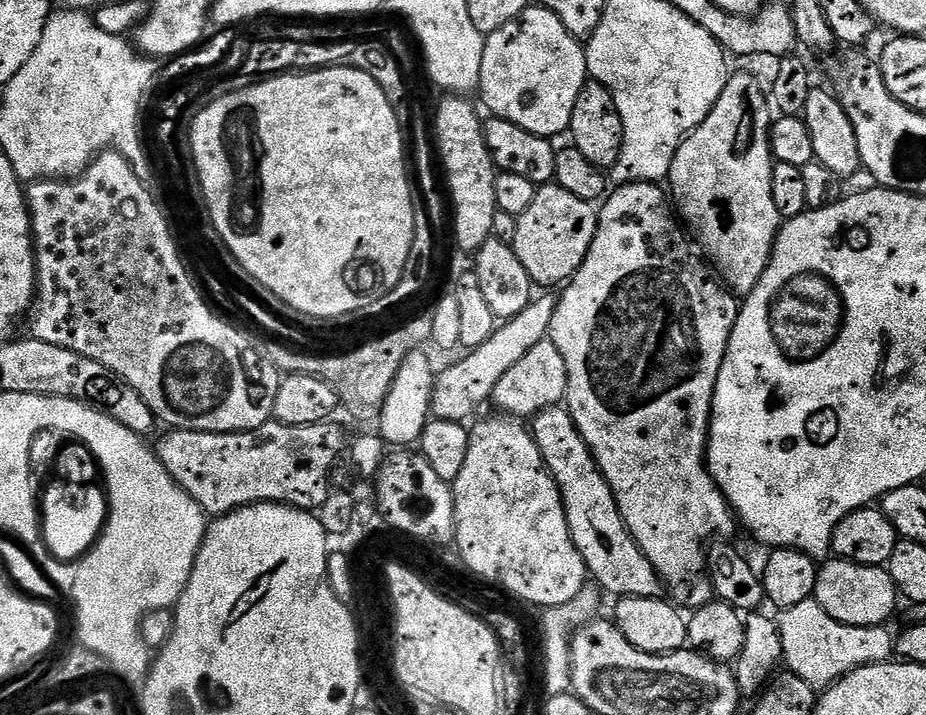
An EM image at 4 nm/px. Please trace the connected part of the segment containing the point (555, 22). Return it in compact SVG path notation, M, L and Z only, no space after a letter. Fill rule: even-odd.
M529 6L502 30L487 33L478 93L495 119L514 122L530 134L565 135L572 126L574 102L590 80L584 49L585 45L562 26L558 14Z

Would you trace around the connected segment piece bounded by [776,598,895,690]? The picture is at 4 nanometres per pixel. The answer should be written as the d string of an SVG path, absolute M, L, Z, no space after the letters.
M814 598L783 609L776 621L787 669L817 690L831 687L856 668L887 663L895 651L894 636L887 627L846 626L826 614Z

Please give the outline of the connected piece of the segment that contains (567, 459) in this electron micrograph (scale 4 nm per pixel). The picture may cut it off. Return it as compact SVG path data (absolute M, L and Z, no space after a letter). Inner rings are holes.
M567 407L546 408L538 415L531 417L530 431L536 440L538 450L542 454L544 465L548 468L548 473L554 478L554 482L560 491L560 497L564 500L568 529L578 554L582 554L584 565L588 567L589 577L593 581L597 580L595 583L605 593L608 591L612 598L621 596L633 596L634 598L663 597L666 592L663 580L654 570L654 566L650 566L650 558L646 558L646 554L642 554L638 542L634 542L634 538L618 510L618 502L594 458L590 446L586 446L578 426L574 426L574 418L568 413Z

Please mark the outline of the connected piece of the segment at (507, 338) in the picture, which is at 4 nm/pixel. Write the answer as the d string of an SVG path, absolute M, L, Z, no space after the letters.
M552 296L537 297L526 310L499 325L494 335L482 346L471 349L466 358L437 373L434 381L431 413L435 419L464 422L484 402L491 399L502 375L528 354L538 342L547 339L550 322L557 299Z

